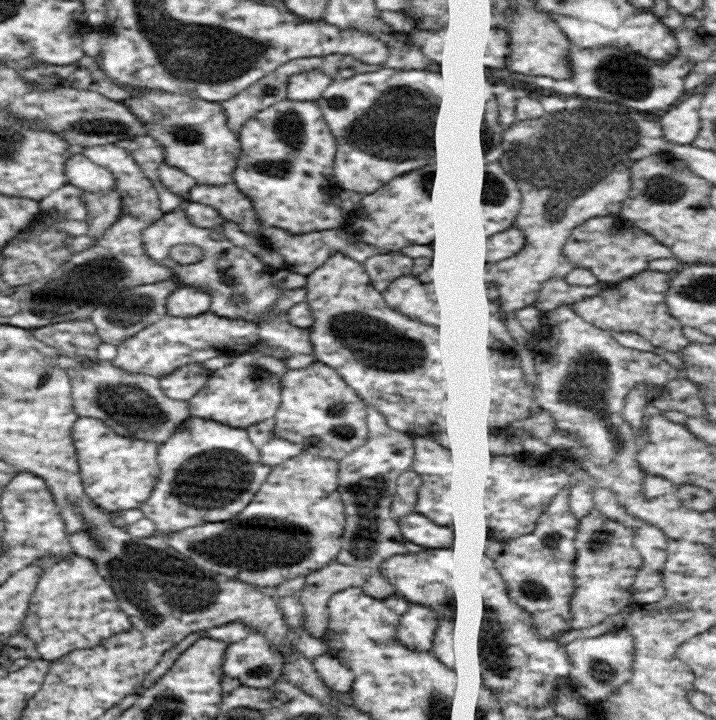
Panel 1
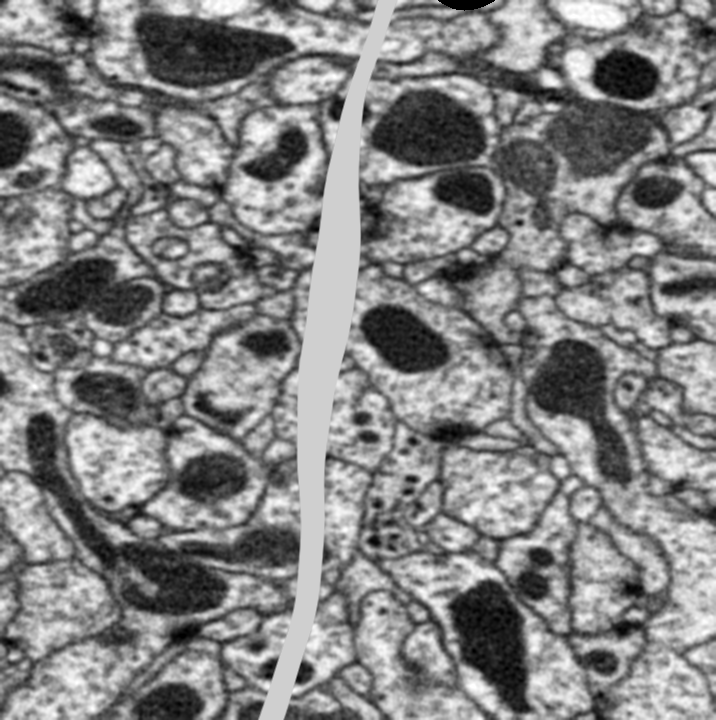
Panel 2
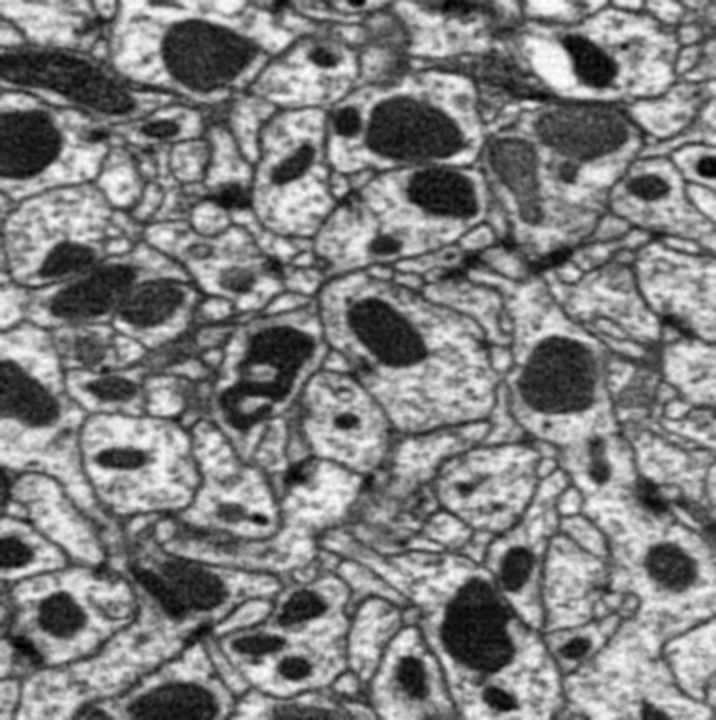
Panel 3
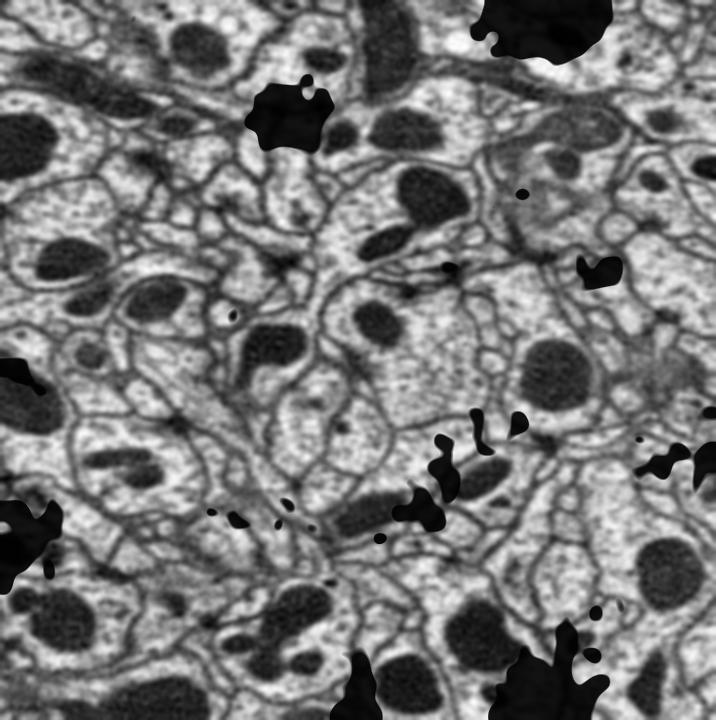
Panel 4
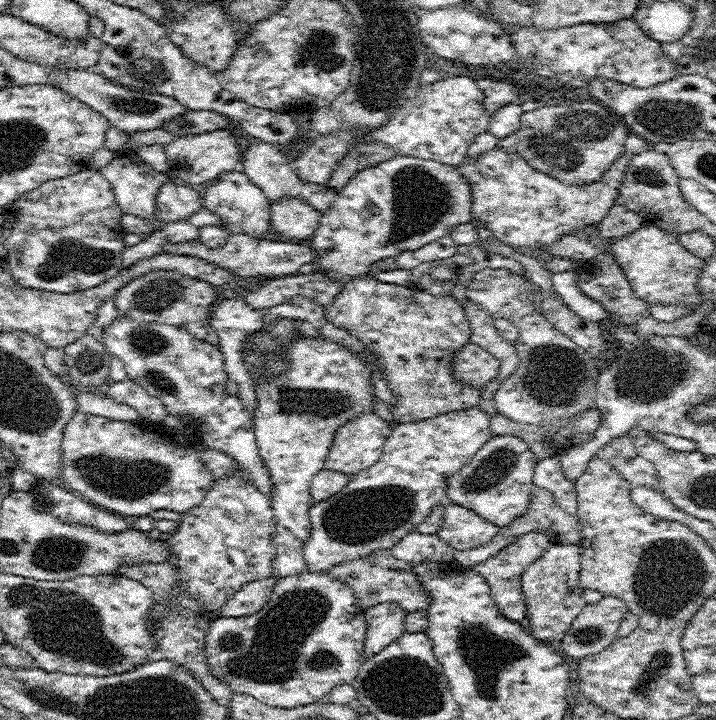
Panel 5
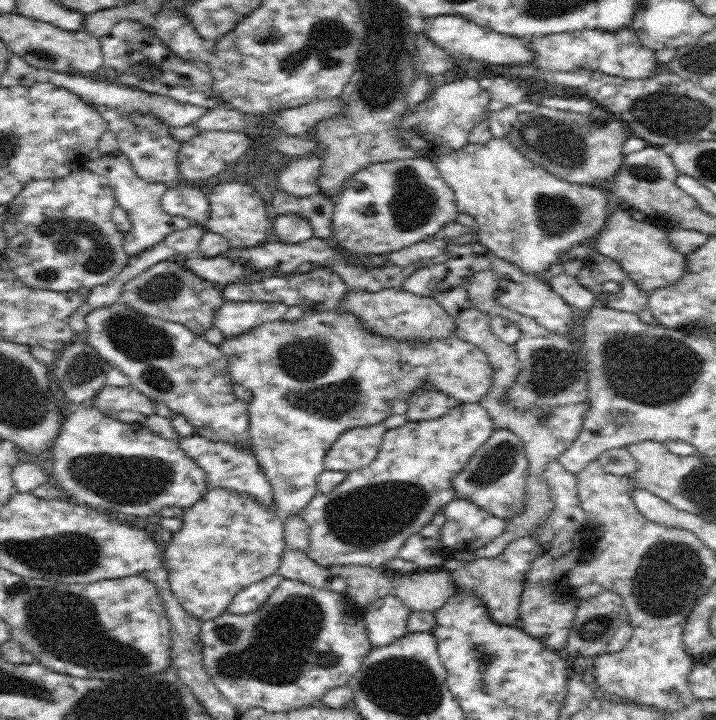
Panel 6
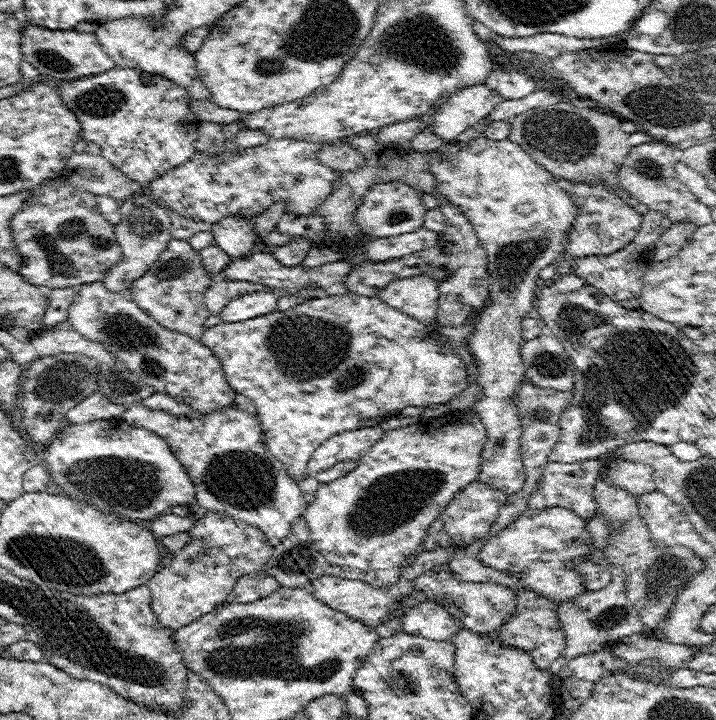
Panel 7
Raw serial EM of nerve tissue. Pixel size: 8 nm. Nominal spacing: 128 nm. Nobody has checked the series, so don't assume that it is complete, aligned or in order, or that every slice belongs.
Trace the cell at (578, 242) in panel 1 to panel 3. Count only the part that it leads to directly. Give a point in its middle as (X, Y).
(593, 255)

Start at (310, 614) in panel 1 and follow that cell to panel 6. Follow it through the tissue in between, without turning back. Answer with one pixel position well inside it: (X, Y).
(424, 591)

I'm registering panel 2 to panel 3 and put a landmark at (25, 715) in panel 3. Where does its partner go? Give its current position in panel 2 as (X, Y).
(3, 712)

